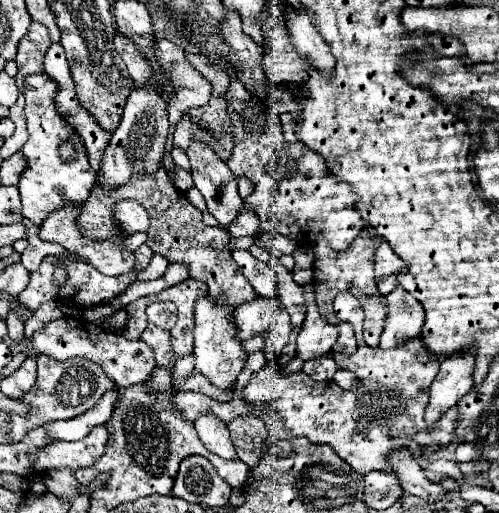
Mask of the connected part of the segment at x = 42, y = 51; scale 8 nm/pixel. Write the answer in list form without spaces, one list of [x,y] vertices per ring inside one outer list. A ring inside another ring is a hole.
[[[32,22],[28,28],[28,34],[18,44],[18,54],[16,54],[16,64],[18,64],[16,84],[18,84],[18,88],[22,88],[26,76],[44,72],[44,56],[46,56],[48,48],[50,48],[48,30],[40,22]]]

